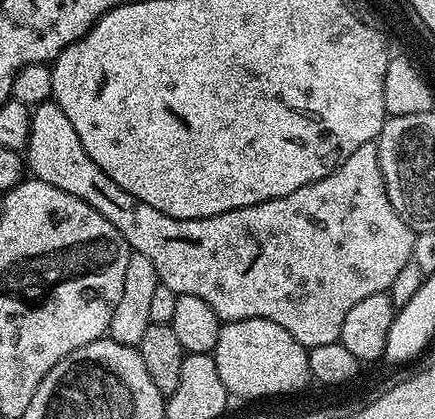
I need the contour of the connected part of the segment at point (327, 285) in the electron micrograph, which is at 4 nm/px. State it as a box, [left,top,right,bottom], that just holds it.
[24,101,416,349]

